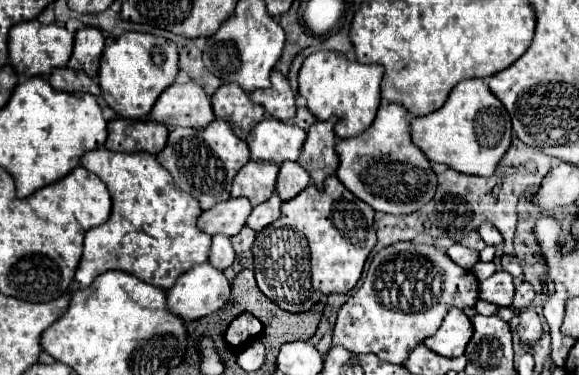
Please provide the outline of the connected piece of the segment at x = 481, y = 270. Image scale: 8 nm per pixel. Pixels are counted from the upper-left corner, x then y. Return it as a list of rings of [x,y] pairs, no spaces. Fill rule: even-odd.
[[[478,261],[474,267],[472,267],[472,273],[474,275],[478,275],[478,279],[482,281],[482,279],[486,279],[486,277],[490,277],[492,273],[496,271],[496,265],[490,261],[490,263],[484,263],[484,261]]]

